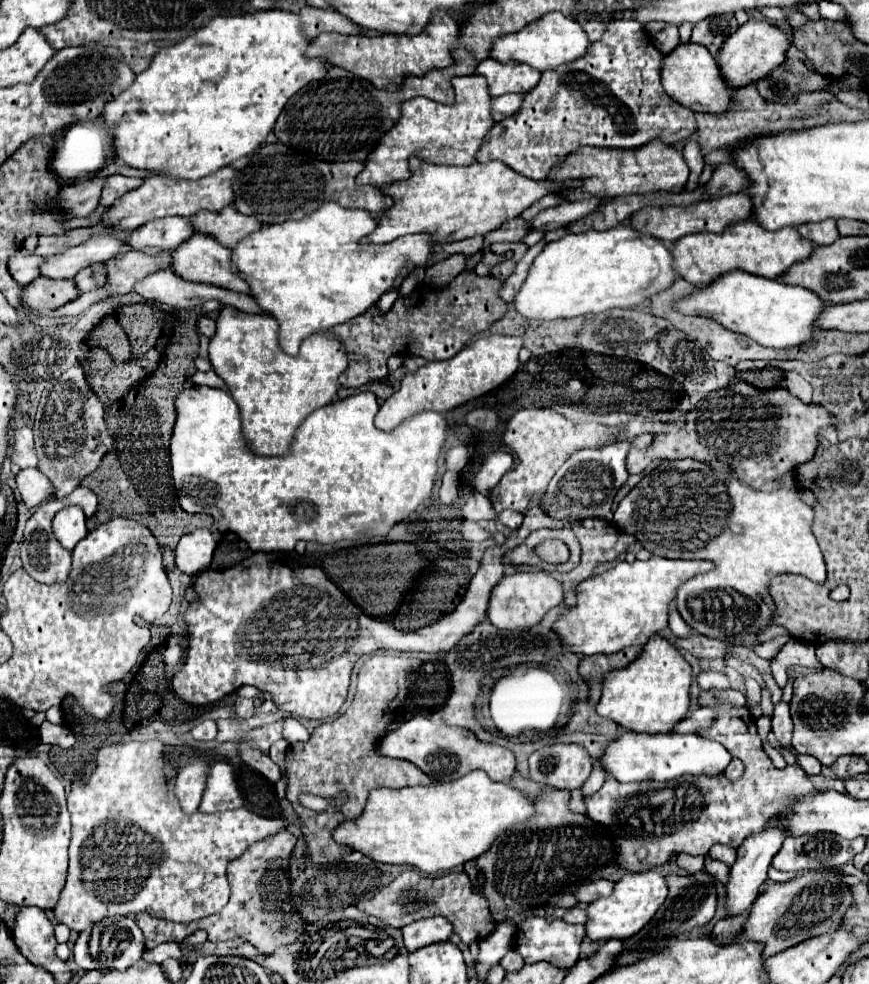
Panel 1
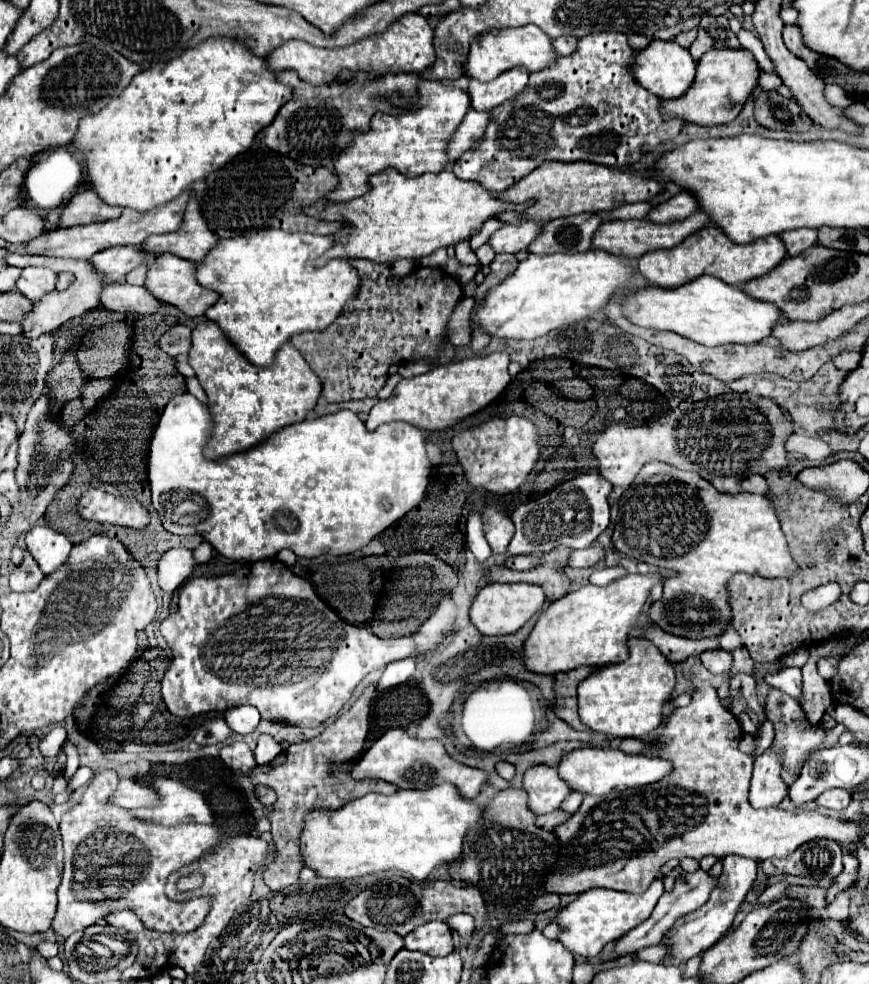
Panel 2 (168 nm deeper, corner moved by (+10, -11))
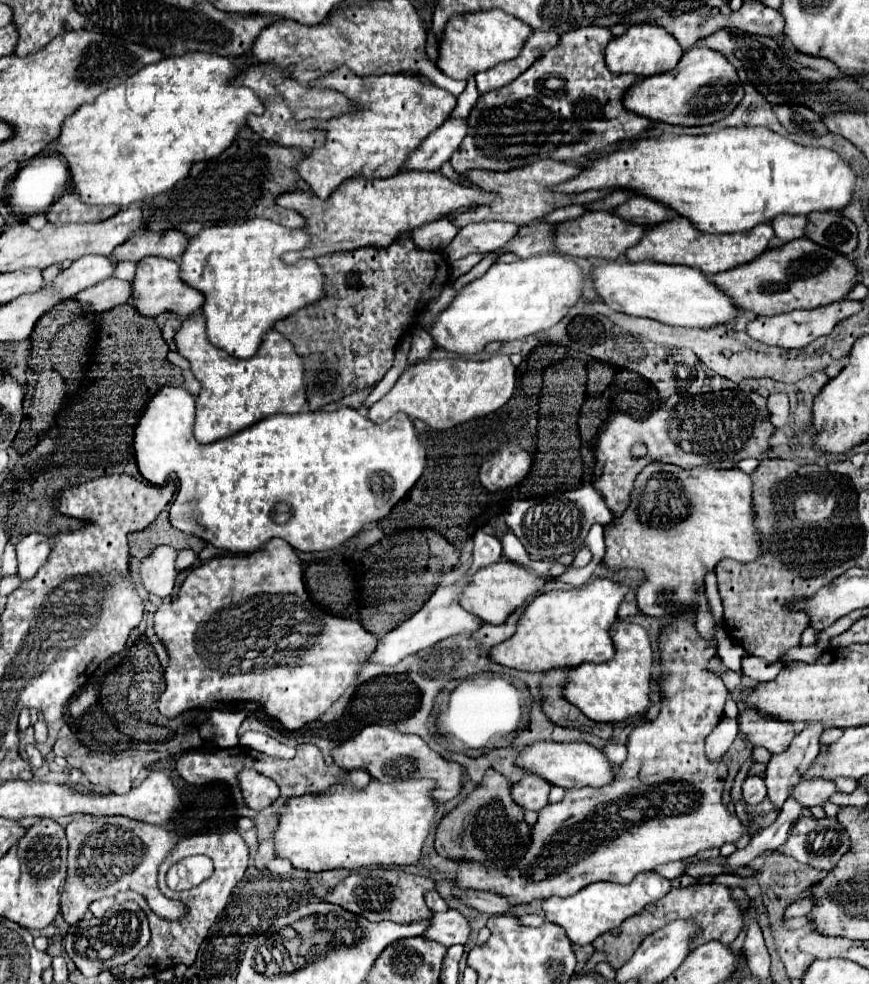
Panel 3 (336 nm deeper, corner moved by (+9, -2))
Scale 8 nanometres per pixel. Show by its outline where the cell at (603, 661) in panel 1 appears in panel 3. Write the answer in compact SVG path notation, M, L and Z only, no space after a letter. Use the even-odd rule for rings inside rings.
M551 669L545 673L545 677L541 681L545 715L561 727L575 727L581 731L593 731L595 735L609 739L611 737L609 729L613 729L611 725L605 725L605 731L599 731L595 721L585 717L573 703L569 703L563 697L563 685L567 681L567 675L569 675L569 669Z

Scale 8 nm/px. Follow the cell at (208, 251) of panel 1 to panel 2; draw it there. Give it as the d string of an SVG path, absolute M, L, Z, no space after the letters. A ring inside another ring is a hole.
M160 254L156 256L154 262L148 264L148 274L146 274L146 282L144 286L150 290L150 294L154 294L160 302L166 302L166 304L172 304L176 308L180 308L186 316L190 318L198 318L202 316L214 302L218 302L218 294L200 286L196 282L196 268L194 268L194 262L186 262L174 254Z

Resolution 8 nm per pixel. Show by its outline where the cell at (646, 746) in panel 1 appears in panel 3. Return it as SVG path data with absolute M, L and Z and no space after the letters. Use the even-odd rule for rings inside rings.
M537 741L527 745L519 759L519 767L525 767L533 773L539 773L543 779L553 785L573 789L573 787L603 787L615 779L615 765L607 759L607 755L589 745L589 743L555 743L555 741Z

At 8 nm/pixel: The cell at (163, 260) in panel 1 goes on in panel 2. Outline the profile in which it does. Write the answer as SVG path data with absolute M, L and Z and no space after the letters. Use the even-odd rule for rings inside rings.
M9 253L5 261L10 266L19 267L21 269L27 266L43 266L48 267L55 271L56 273L60 272L74 272L76 280L62 292L54 290L46 296L42 296L38 302L32 304L32 310L30 314L26 314L26 318L22 320L22 334L26 338L38 338L42 334L48 334L48 332L54 332L56 328L60 328L60 324L68 322L70 318L76 318L76 316L82 316L84 312L96 308L100 302L100 292L102 288L106 286L102 274L98 274L92 264L88 260L79 260L79 259L62 259L62 258L51 258L44 256L34 256L34 255L19 255L17 253Z

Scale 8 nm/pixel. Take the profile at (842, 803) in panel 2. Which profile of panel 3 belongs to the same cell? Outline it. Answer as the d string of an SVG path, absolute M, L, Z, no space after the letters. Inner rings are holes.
M803 779L799 785L795 785L793 789L793 797L797 797L797 801L803 807L813 807L813 805L821 805L825 801L829 801L829 797L837 793L837 785L835 781L825 781L825 779Z

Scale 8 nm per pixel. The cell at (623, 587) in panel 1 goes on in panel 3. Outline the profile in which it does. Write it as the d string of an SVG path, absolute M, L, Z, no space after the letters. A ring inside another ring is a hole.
M597 577L579 589L547 591L537 595L519 619L515 637L495 645L491 659L519 671L547 671L555 667L577 667L585 661L601 663L615 657L609 629L617 623L617 609L633 585Z

